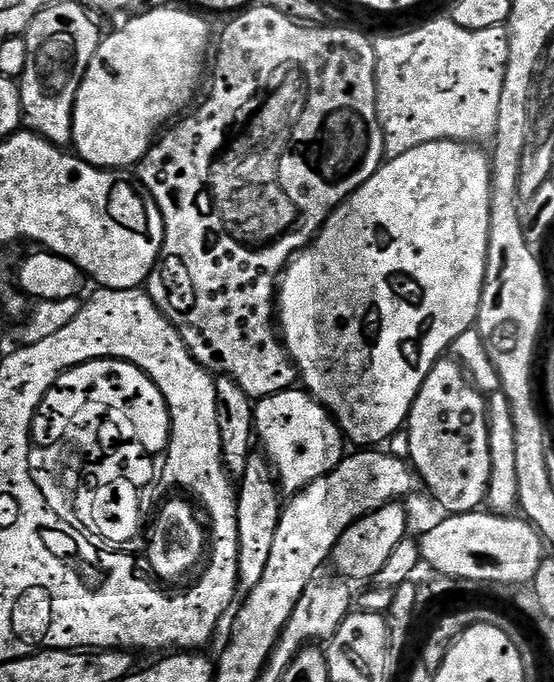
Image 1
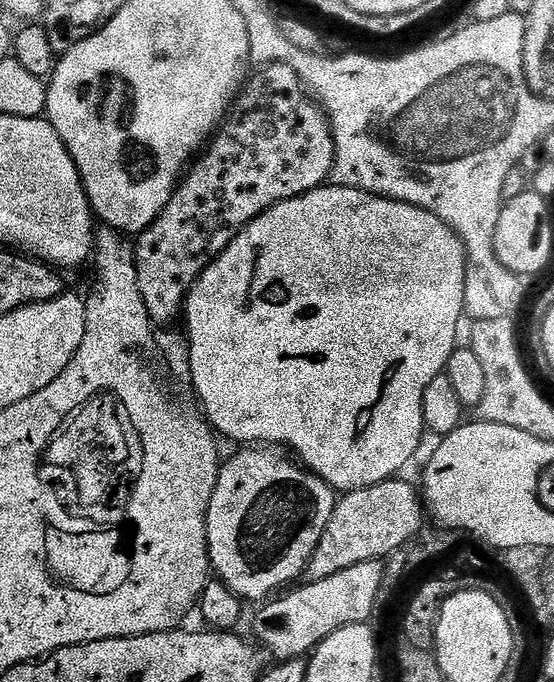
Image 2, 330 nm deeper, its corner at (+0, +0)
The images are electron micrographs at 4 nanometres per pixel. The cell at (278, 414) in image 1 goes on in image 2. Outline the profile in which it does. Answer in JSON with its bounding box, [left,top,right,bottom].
[208,446,338,602]

